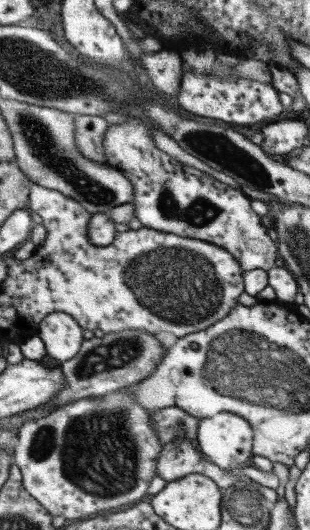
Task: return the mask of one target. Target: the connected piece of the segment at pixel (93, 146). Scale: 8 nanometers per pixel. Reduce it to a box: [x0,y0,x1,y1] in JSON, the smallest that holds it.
[74,114,111,166]

